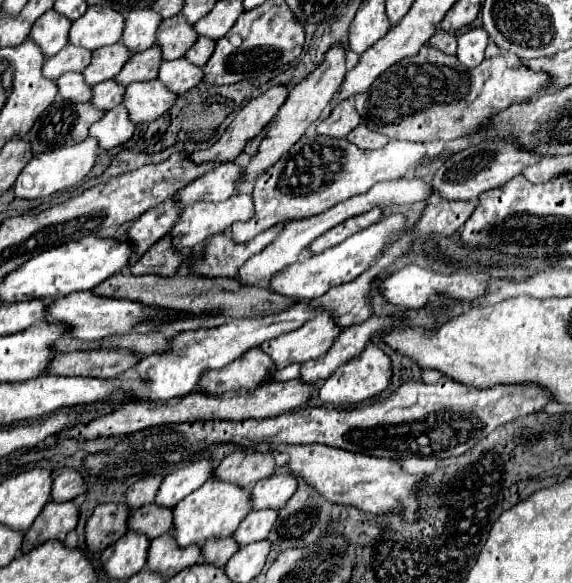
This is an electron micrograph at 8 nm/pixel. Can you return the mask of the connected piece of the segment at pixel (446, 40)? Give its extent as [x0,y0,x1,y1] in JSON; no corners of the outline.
[427,28,457,54]

